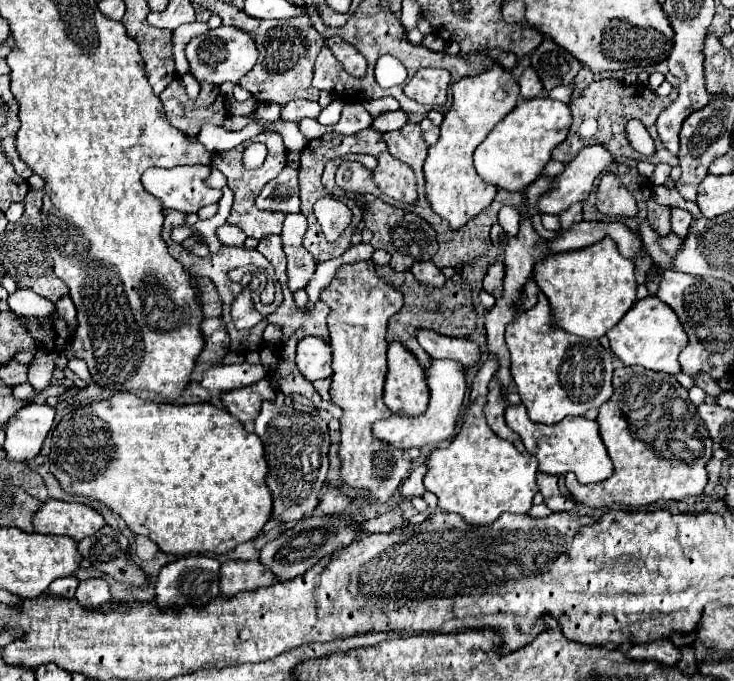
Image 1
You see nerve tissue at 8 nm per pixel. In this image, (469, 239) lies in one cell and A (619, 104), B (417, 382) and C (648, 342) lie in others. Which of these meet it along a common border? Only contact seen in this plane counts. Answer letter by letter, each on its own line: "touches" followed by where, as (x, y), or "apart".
A: apart
B: apart
C: apart

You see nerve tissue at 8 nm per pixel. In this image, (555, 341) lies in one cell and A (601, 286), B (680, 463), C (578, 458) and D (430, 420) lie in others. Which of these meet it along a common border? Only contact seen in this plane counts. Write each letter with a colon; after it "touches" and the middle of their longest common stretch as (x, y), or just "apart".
A: touches (560, 327)
B: touches (612, 389)
C: touches (543, 422)
D: apart

